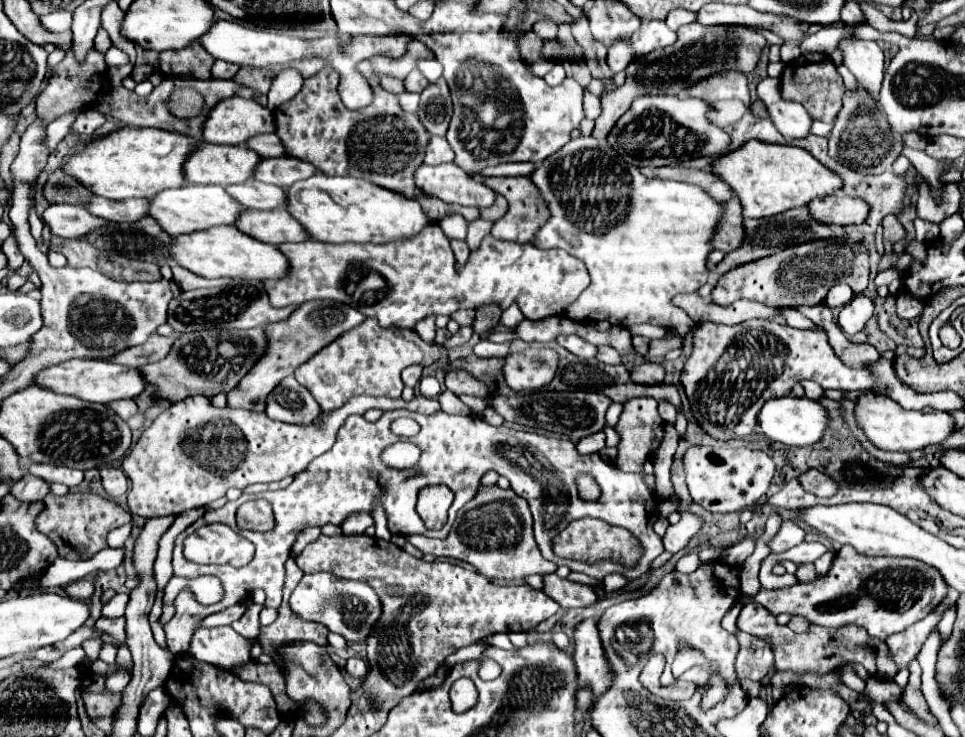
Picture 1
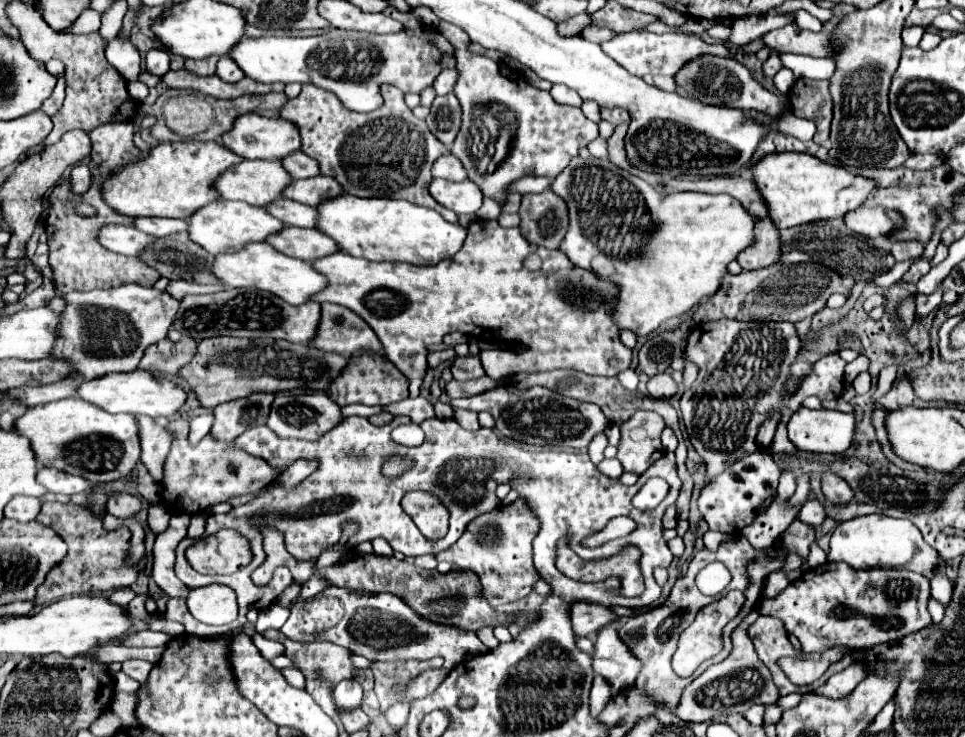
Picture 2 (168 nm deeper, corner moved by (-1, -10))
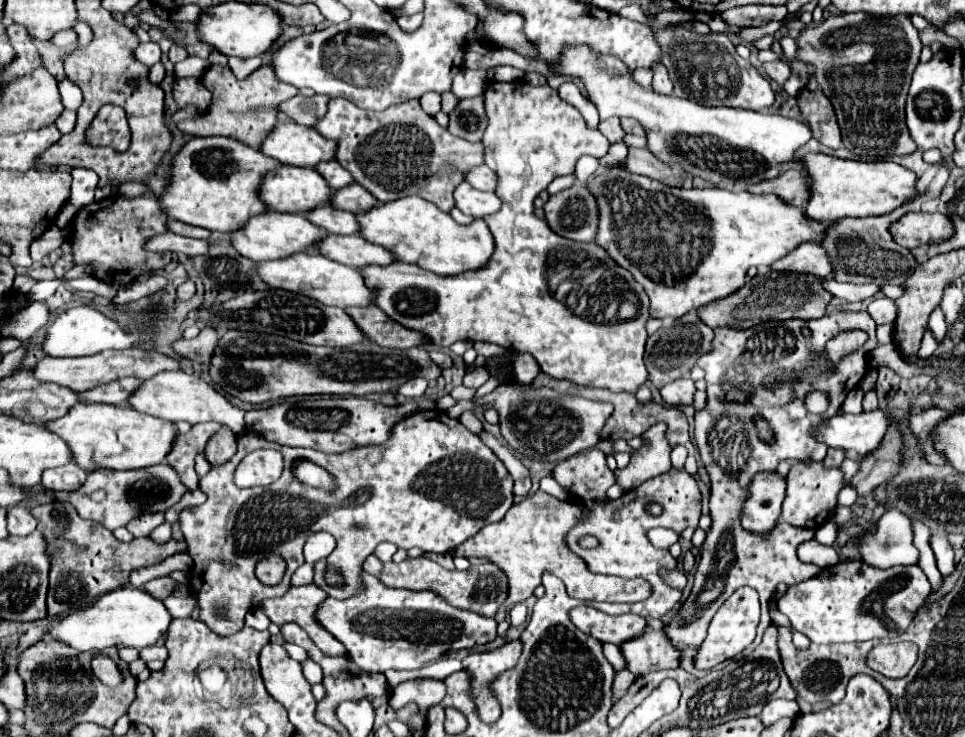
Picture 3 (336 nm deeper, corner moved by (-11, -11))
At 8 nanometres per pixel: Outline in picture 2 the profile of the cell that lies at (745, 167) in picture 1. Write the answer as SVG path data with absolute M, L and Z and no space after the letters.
M798 152L768 154L752 168L754 182L768 204L768 214L772 222L778 228L792 228L816 220L844 218L848 212L862 206L866 198L872 198L878 188L876 180L872 178L852 174L842 166L834 166L818 160L816 156Z

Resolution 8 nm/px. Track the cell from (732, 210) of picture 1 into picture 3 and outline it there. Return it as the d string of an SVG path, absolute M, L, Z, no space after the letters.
M800 243L792 253L774 261L768 269L794 271L794 273L814 273L820 277L828 277L832 271L826 251L816 243Z

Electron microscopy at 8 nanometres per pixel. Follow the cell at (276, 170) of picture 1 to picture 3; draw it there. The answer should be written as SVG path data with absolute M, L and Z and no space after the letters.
M352 183L348 187L336 189L330 195L330 205L338 207L342 211L350 211L350 213L358 213L364 209L370 209L376 203L376 199L358 183Z

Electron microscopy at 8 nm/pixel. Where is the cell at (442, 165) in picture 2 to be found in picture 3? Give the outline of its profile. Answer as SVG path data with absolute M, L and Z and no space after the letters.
M476 165L472 167L464 179L474 187L474 189L482 189L482 191L494 191L496 187L496 175L494 171L490 171L490 167L486 165Z

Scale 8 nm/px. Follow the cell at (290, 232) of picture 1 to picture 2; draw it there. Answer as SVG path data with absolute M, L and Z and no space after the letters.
M286 226L280 234L274 234L272 238L268 238L268 244L272 244L276 250L292 258L300 258L306 262L314 262L318 258L340 252L340 246L336 246L336 240L328 238L322 230L316 230L316 228Z

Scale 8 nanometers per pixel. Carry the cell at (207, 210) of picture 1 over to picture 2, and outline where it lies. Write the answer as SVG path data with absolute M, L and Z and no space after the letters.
M212 202L198 210L194 216L190 216L190 238L198 242L202 248L206 248L210 254L234 254L244 250L246 244L252 242L266 242L268 236L284 230L284 222L268 214L266 208L262 206L252 206L246 202Z

